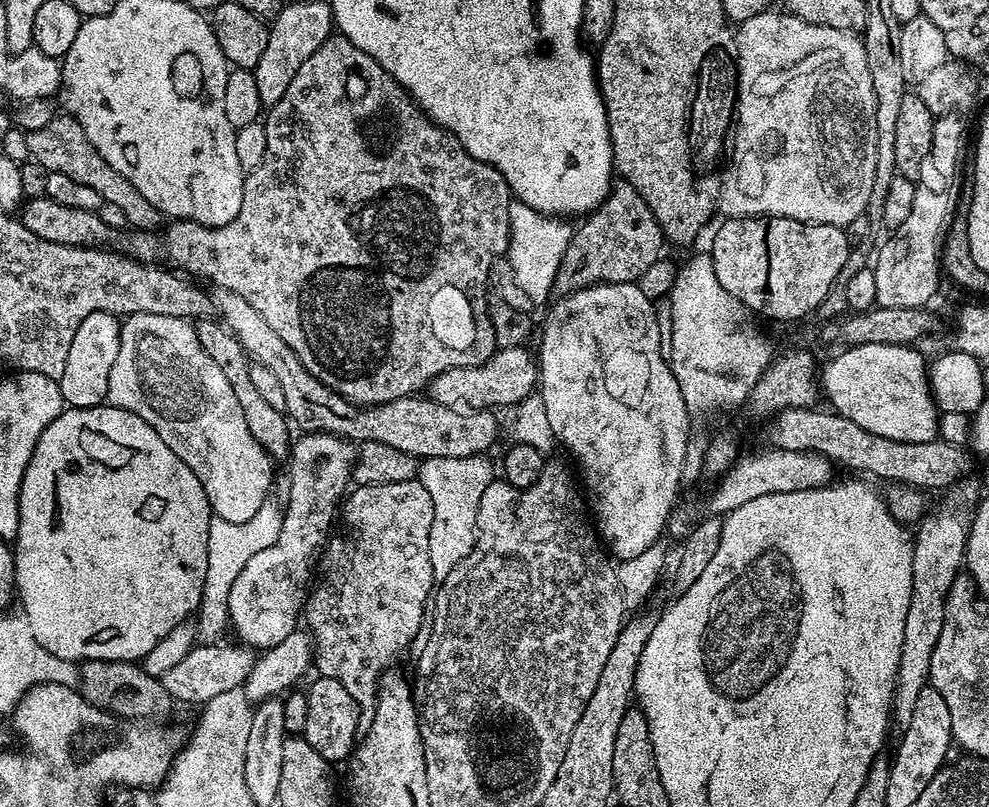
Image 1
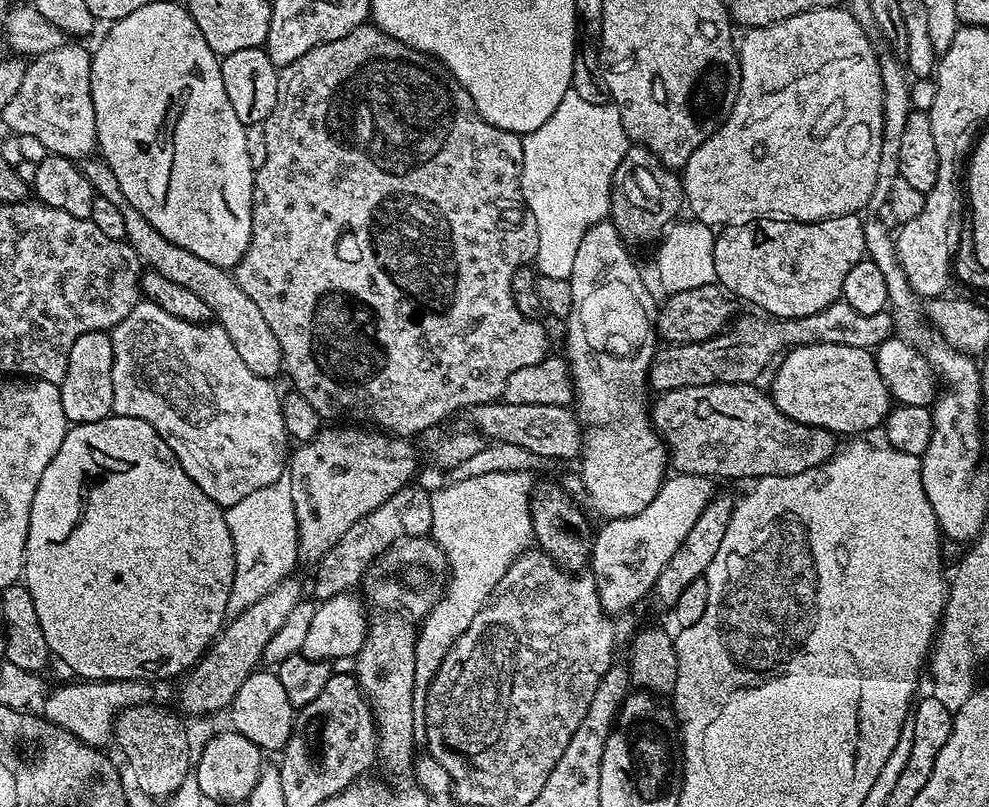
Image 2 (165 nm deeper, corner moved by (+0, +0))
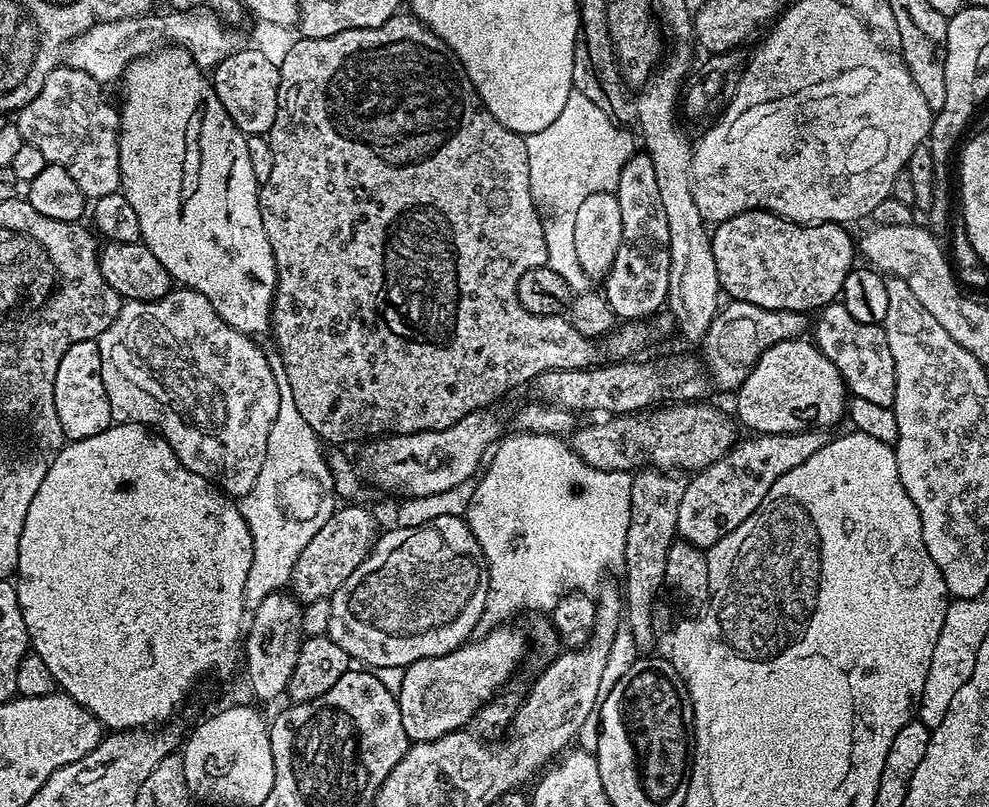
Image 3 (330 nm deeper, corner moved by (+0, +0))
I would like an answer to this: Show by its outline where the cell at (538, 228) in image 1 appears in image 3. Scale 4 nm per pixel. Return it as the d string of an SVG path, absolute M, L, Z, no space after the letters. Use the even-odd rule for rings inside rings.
M574 90L570 98L566 98L562 114L558 114L546 130L524 137L530 162L532 199L546 213L543 221L547 265L566 281L573 294L590 288L588 275L582 270L574 247L574 218L578 218L578 206L582 206L582 201L590 198L590 194L616 191L622 166L638 151L637 137L633 133L632 137L628 131L607 112L594 106L586 94Z

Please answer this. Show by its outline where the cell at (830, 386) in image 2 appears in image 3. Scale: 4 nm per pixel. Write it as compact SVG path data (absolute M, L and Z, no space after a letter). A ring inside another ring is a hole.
M807 339L787 340L778 342L778 346L770 346L762 358L750 370L746 382L742 382L739 388L735 389L736 412L734 416L741 425L745 424L756 434L767 434L776 436L779 432L810 432L813 430L831 429L831 424L836 424L846 416L846 389L842 374L838 374L838 366L822 354L815 343Z

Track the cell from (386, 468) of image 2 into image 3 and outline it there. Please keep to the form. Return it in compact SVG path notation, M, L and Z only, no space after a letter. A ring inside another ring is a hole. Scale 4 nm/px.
M496 410L466 414L466 418L454 422L454 426L446 430L415 432L401 436L393 434L373 439L364 452L368 461L365 462L364 468L362 467L362 472L367 483L377 484L388 492L397 492L397 497L411 498L442 494L442 490L450 490L450 486L471 479L480 463L481 466L485 463L490 449L506 432L505 418L503 420L498 413L492 411Z

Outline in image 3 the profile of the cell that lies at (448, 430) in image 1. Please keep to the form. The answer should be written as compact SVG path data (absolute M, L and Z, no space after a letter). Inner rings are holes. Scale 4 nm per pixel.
M704 402L672 403L676 404L627 418L604 418L601 424L588 424L585 428L584 425L577 427L570 436L570 445L582 462L602 471L628 472L651 466L657 470L683 470L695 474L718 462L718 458L737 443L737 425L729 413L728 417L720 408L700 404Z

